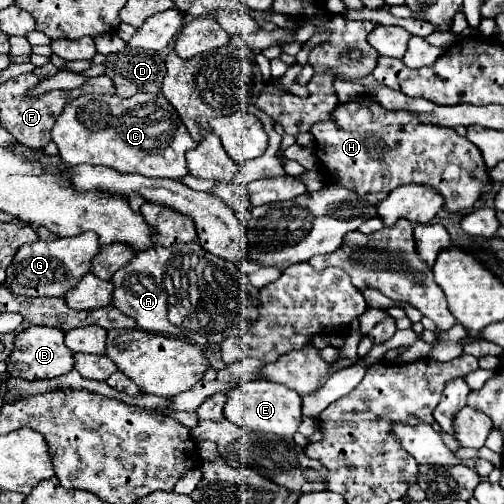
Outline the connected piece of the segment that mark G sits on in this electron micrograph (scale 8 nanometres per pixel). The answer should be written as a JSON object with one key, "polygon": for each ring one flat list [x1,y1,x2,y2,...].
{"polygon":[[83,232,79,236,71,238,59,238,55,242,35,242,25,244,15,254,11,266,7,268,7,284,11,294,15,296,31,296,37,298,37,294,57,294,65,296,69,290,73,290,83,274,91,270,91,262,95,254,99,254,99,238,95,232]]}

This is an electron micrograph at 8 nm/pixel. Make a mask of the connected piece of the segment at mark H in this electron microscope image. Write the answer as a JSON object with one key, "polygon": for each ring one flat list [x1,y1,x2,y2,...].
{"polygon":[[367,96,337,106,335,114,327,122,317,122,311,128,311,134,315,136,317,158,327,168,333,184,355,190,363,200,371,204,379,204,397,186,415,182,437,188,445,198,445,208,449,212,459,212,463,208,471,208,479,200,483,188,489,184,485,182,485,162,479,150,475,150,475,146,467,142,467,138,459,136,453,128,418,124,415,114,381,108]]}

